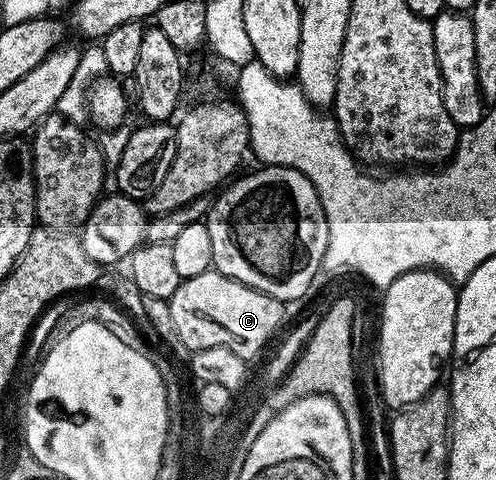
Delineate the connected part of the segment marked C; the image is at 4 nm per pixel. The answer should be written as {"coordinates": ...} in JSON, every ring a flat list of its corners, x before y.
{"coordinates":[[214,271,180,280,169,300,173,327,177,327,177,335,190,351,229,347,245,359,252,359,266,347,267,340,278,331,285,309,284,302,276,297]]}

